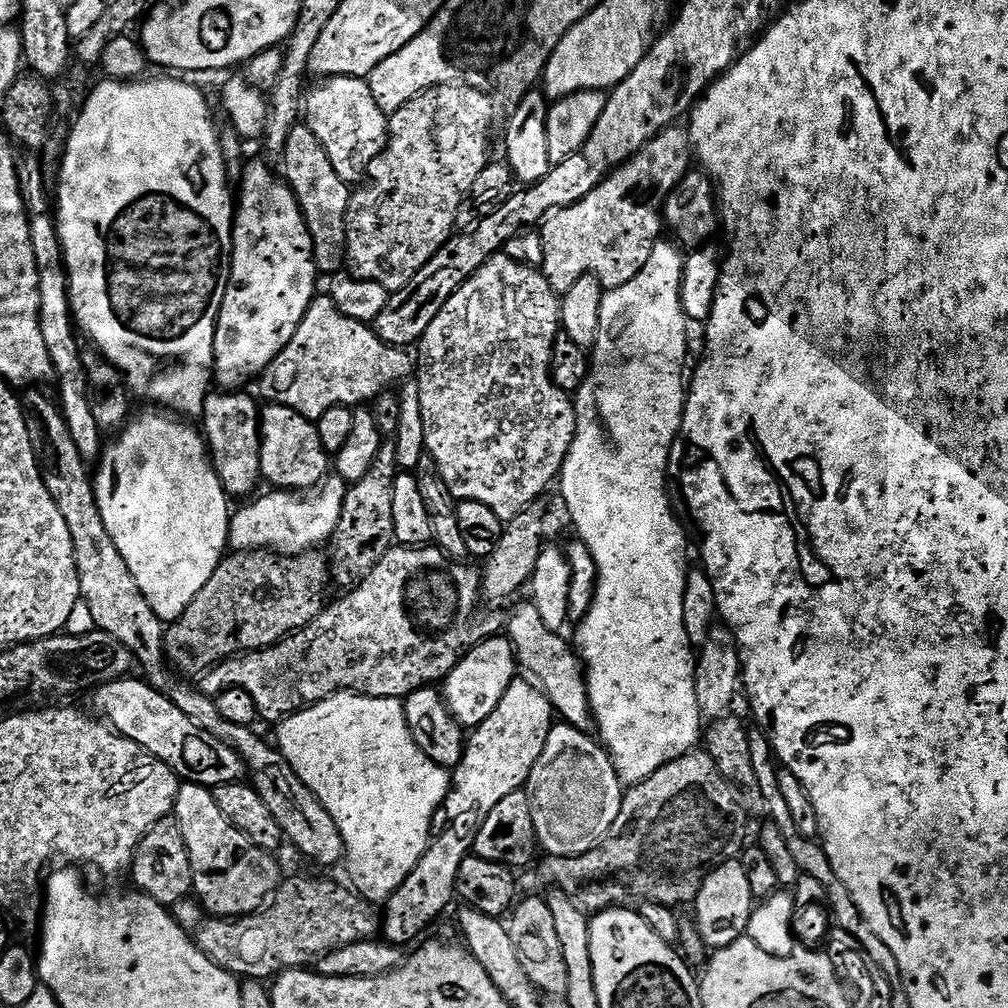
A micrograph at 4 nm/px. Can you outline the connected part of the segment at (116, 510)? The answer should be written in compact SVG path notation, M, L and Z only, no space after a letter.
M148 411L152 412L142 413L137 420L136 417L129 419L128 423L120 429L118 435L113 439L117 440L109 448L107 445L101 451L98 461L100 469L97 470L96 476L94 472L94 491L98 502L98 510L102 514L102 522L106 526L106 530L110 530L110 538L114 538L114 546L118 546L118 554L122 554L122 558L126 558L126 566L130 566L130 574L134 574L134 582L138 582L138 590L142 590L146 602L150 602L154 614L158 614L160 620L171 622L184 613L186 606L190 606L190 602L194 602L198 590L202 590L202 586L206 586L206 582L210 582L214 570L226 555L226 549L229 547L228 525L230 523L230 511L228 512L228 503L230 503L230 497L224 490L224 483L218 478L215 466L212 465L210 449L203 435L197 429L195 432L188 425L191 423L187 419L181 418L171 411Z

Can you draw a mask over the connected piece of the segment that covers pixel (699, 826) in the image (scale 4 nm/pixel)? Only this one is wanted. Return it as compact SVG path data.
M693 750L687 752L682 758L662 766L650 778L643 780L641 784L631 785L624 793L622 810L618 814L618 818L614 818L614 826L610 826L608 835L595 848L591 848L584 856L558 856L545 859L546 862L541 866L540 872L544 876L549 876L556 883L555 887L559 891L566 893L577 906L583 908L585 913L588 914L602 912L606 908L636 906L641 902L661 904L670 909L675 909L677 907L676 904L691 905L695 901L698 890L702 890L704 877L718 866L725 864L726 861L737 859L743 853L746 847L746 841L744 841L744 819L746 819L746 813L741 808L740 803L736 801L734 790L728 785L726 778L722 778L722 774L718 774L718 766L714 762L714 758L710 758L710 754L706 750Z

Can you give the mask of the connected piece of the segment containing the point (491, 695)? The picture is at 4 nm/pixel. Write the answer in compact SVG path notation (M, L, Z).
M489 635L473 643L464 653L464 657L456 663L456 668L450 670L450 674L444 677L442 681L444 703L452 711L452 717L460 723L461 728L474 729L482 722L486 722L490 714L494 714L498 702L502 702L502 694L506 694L506 690L517 676L516 651L512 649L512 643L508 641L507 635Z

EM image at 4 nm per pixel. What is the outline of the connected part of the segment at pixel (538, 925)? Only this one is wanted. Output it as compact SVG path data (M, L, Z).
M542 895L530 896L524 902L522 900L511 909L506 923L510 938L518 950L518 959L521 960L530 982L534 982L536 991L548 998L567 997L566 958L562 954L558 930L554 927L554 914L550 914L547 899Z

